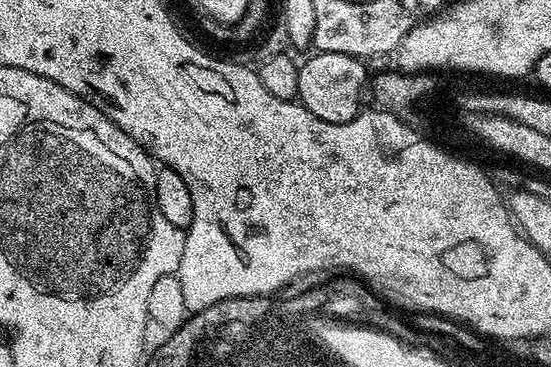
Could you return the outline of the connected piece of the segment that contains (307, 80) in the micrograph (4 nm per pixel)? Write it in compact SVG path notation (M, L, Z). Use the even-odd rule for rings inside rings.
M317 51L309 57L297 69L297 99L301 106L323 121L354 122L362 110L361 94L367 91L367 75L365 79L365 67L361 64L364 62L356 55L326 51Z

